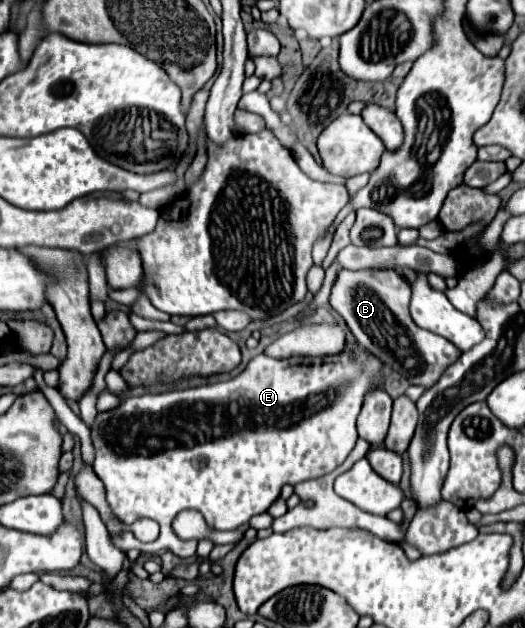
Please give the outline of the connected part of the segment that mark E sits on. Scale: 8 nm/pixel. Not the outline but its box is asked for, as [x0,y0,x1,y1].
[90,346,382,558]

